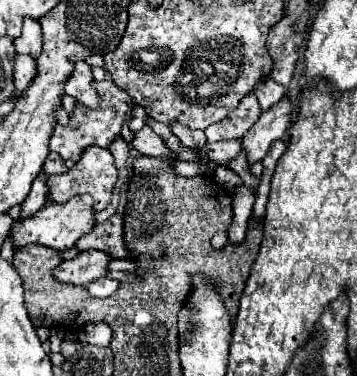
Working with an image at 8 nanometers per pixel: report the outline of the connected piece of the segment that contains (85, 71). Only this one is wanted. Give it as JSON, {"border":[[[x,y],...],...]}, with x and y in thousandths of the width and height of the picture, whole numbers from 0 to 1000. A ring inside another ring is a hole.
{"border":[[[232,160],[210,165],[210,186],[199,191],[199,207],[188,207],[182,218],[182,250],[204,255],[216,271],[227,271],[244,287],[277,282],[277,255],[266,250],[266,234],[261,234],[255,181]]]}

